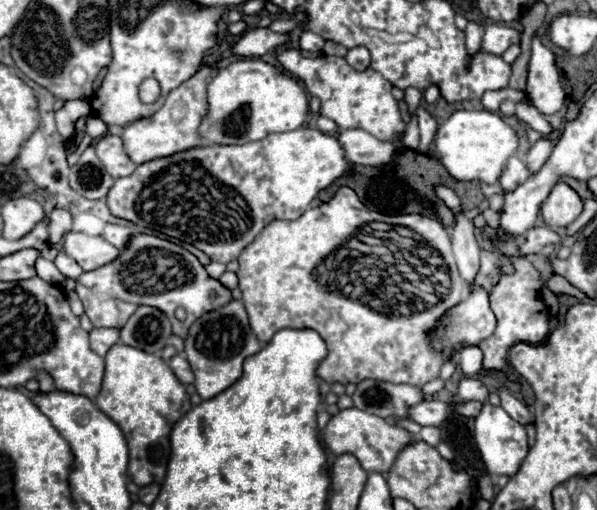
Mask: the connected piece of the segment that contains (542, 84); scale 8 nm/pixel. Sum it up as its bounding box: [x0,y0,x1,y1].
[528,36,566,116]

